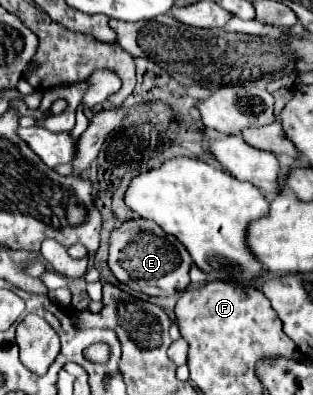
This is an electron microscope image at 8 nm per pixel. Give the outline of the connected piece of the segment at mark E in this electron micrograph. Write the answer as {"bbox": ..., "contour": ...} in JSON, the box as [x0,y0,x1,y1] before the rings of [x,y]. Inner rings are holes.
{"bbox":[109,218,193,296],"contour":[[[143,218],[129,220],[113,228],[109,236],[109,268],[113,276],[135,294],[173,296],[183,292],[189,286],[191,264],[193,260],[185,246],[175,236],[165,234],[155,222]]]}

